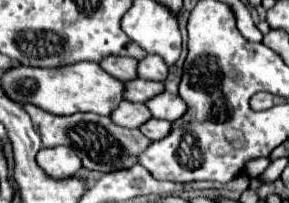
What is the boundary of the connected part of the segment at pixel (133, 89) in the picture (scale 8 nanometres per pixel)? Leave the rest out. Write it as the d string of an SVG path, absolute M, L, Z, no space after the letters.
M136 78L126 84L126 100L130 100L130 102L148 102L150 98L158 96L160 92L164 92L164 82Z

